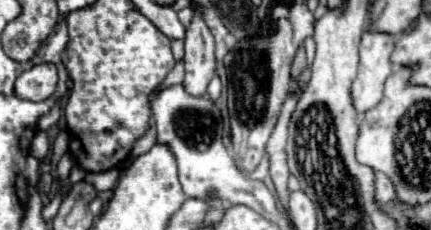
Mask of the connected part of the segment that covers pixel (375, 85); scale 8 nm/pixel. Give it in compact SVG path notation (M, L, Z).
M364 32L360 42L360 68L350 92L356 112L364 114L380 102L384 80L394 68L390 62L392 50L394 38L390 34Z

